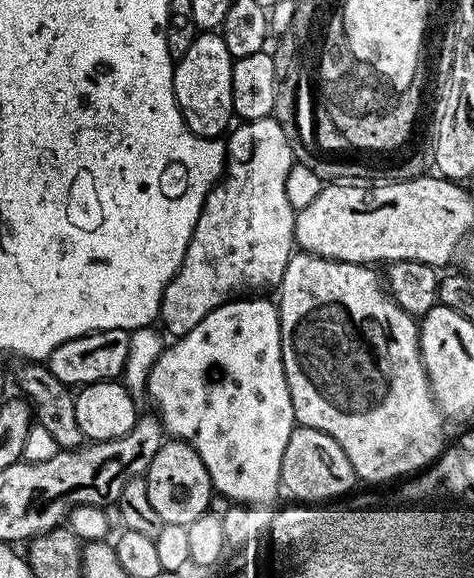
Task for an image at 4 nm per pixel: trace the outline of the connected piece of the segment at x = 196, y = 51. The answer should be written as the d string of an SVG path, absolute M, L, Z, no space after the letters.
M203 30L191 41L189 50L178 57L173 74L175 101L183 120L199 136L222 137L232 127L235 116L233 106L233 58L229 46L225 46L222 35L215 30Z

